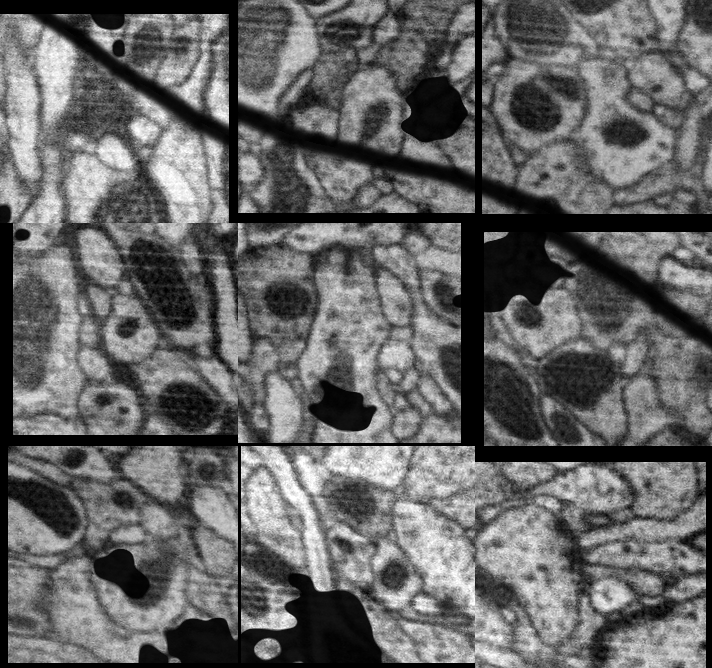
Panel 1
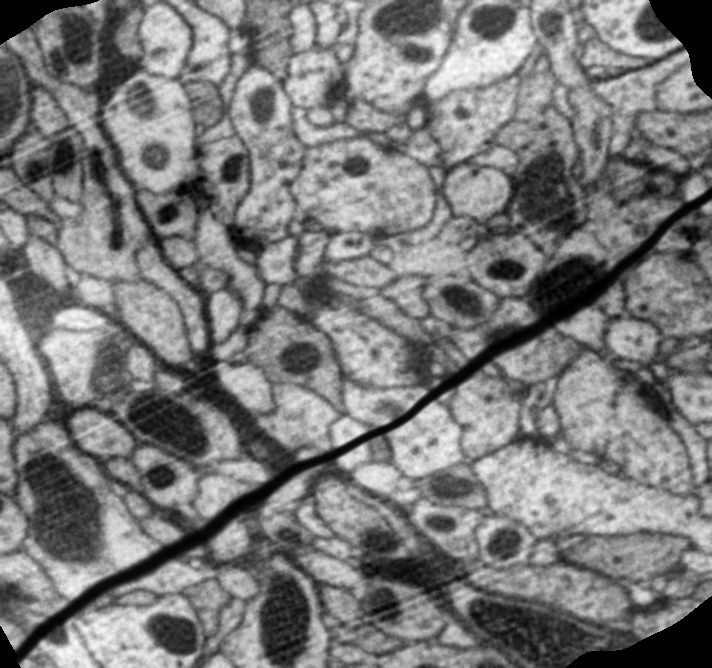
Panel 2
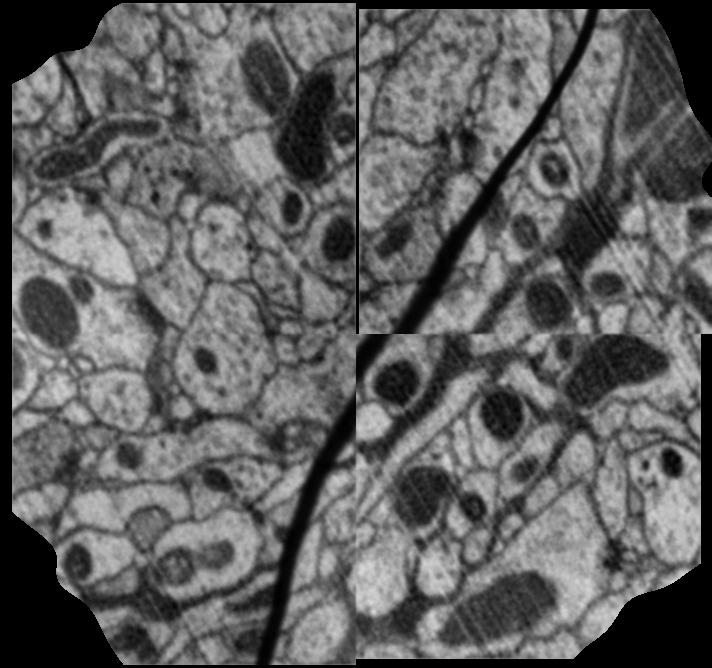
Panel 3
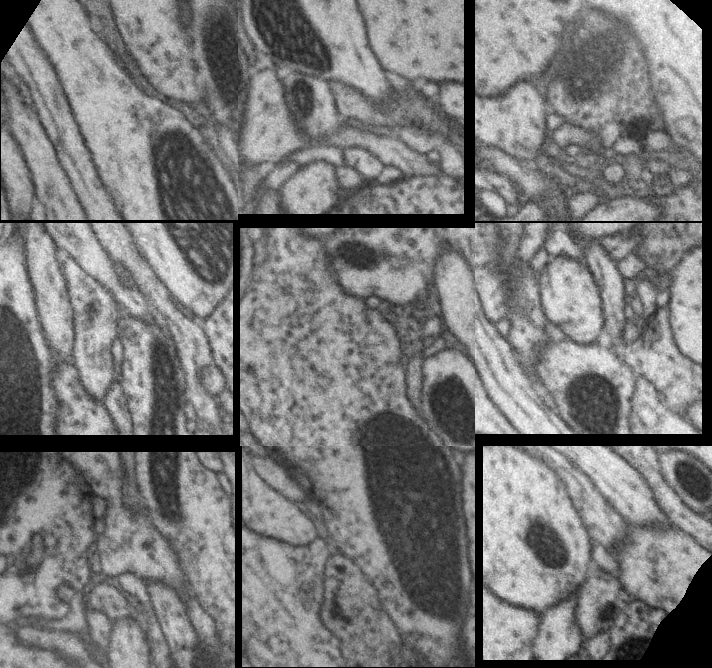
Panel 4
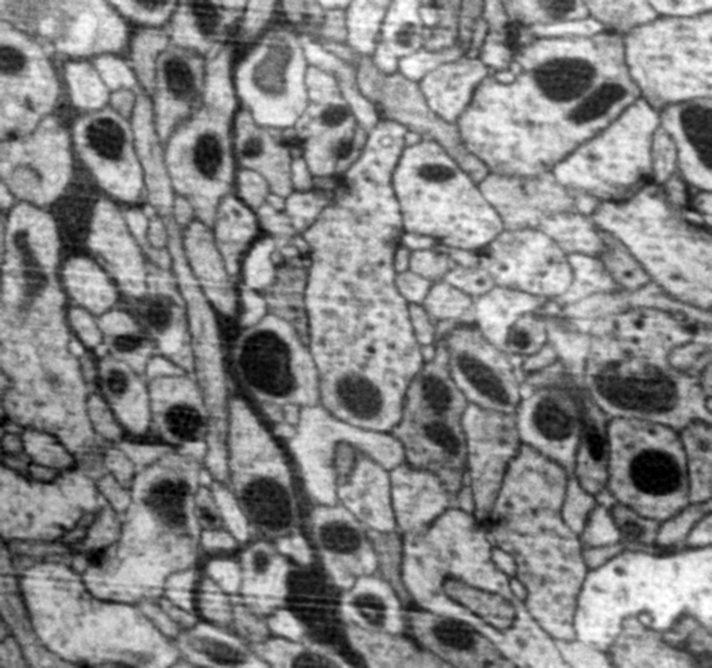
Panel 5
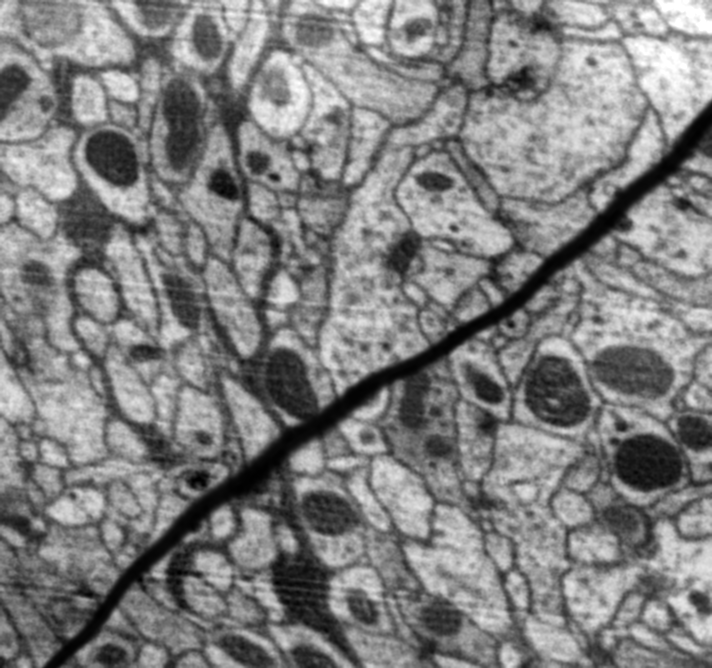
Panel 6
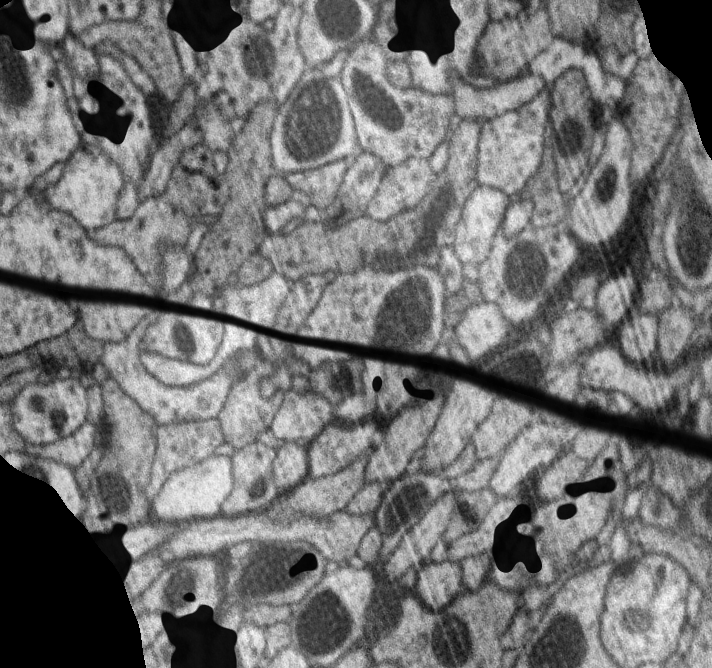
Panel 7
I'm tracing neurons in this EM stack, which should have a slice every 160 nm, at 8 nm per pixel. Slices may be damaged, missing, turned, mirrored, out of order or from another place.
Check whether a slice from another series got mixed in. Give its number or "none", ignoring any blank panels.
4

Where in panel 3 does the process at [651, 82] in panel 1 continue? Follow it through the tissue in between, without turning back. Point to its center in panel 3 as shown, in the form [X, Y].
[67, 314]

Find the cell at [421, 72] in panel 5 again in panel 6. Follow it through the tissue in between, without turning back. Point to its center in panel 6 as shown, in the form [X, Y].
[427, 71]

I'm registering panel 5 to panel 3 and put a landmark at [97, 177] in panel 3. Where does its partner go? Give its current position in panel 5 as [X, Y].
[647, 198]

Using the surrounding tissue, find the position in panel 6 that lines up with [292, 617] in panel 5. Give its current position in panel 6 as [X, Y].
[279, 602]

